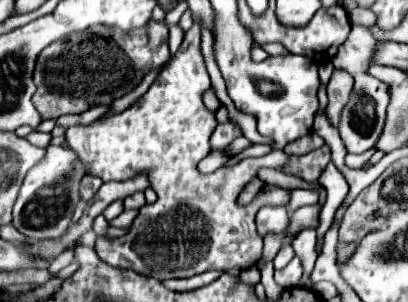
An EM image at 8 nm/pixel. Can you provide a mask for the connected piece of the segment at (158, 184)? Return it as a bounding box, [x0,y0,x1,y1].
[66,23,290,281]

